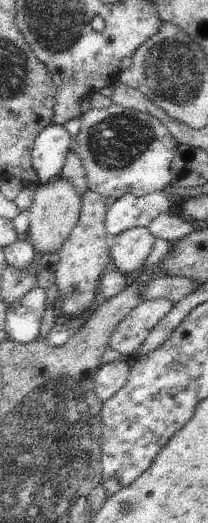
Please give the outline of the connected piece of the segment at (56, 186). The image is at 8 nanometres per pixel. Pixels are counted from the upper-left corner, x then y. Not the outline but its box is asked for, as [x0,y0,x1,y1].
[25,177,83,255]

